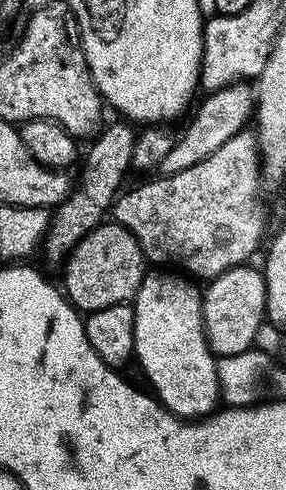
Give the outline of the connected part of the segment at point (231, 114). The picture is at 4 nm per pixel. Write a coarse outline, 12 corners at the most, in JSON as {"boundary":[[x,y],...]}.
{"boundary":[[249,81],[205,95],[161,162],[163,175],[208,160],[247,129]]}

